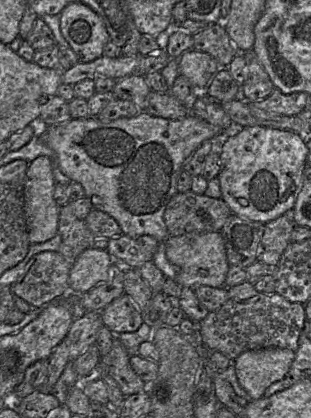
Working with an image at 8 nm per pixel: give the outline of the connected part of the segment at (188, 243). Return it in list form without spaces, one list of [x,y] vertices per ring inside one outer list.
[[[191,232],[168,237],[165,241],[165,254],[176,269],[174,280],[180,286],[205,285],[214,288],[225,286],[229,264],[221,232]]]

